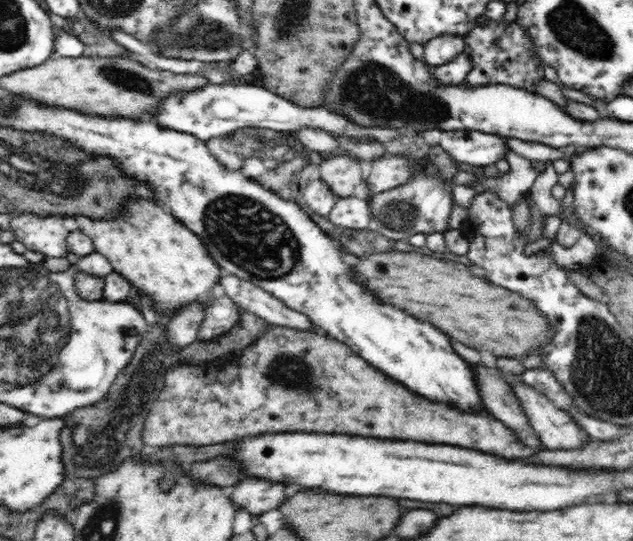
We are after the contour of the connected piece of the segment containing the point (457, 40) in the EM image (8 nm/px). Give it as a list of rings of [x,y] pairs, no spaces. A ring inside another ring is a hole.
[[[446,34],[423,44],[423,61],[430,67],[442,66],[464,52],[464,36]]]

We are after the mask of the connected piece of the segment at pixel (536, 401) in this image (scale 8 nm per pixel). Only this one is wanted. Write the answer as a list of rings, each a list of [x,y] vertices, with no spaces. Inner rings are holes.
[[[523,382],[510,386],[548,450],[576,450],[586,444],[576,420],[556,407],[547,396]]]

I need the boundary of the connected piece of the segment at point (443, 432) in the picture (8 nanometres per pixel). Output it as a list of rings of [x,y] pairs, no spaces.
[[[268,324],[261,337],[234,355],[200,364],[180,363],[168,369],[164,387],[144,419],[141,437],[146,449],[159,451],[161,446],[166,444],[208,446],[266,433],[326,434],[332,430],[340,430],[340,434],[352,434],[352,436],[416,440],[428,444],[454,444],[462,448],[474,448],[476,440],[476,450],[500,458],[522,458],[534,454],[532,448],[522,446],[518,438],[492,416],[468,418],[460,414],[472,414],[472,412],[462,412],[461,408],[456,410],[413,393],[402,383],[394,381],[373,367],[343,342],[321,332]]]

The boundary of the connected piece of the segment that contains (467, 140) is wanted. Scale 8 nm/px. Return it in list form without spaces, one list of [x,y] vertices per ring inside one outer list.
[[[444,130],[444,132],[440,134],[440,145],[452,160],[458,163],[465,162],[473,167],[494,165],[496,161],[505,158],[505,152],[510,149],[502,137],[474,130]]]

